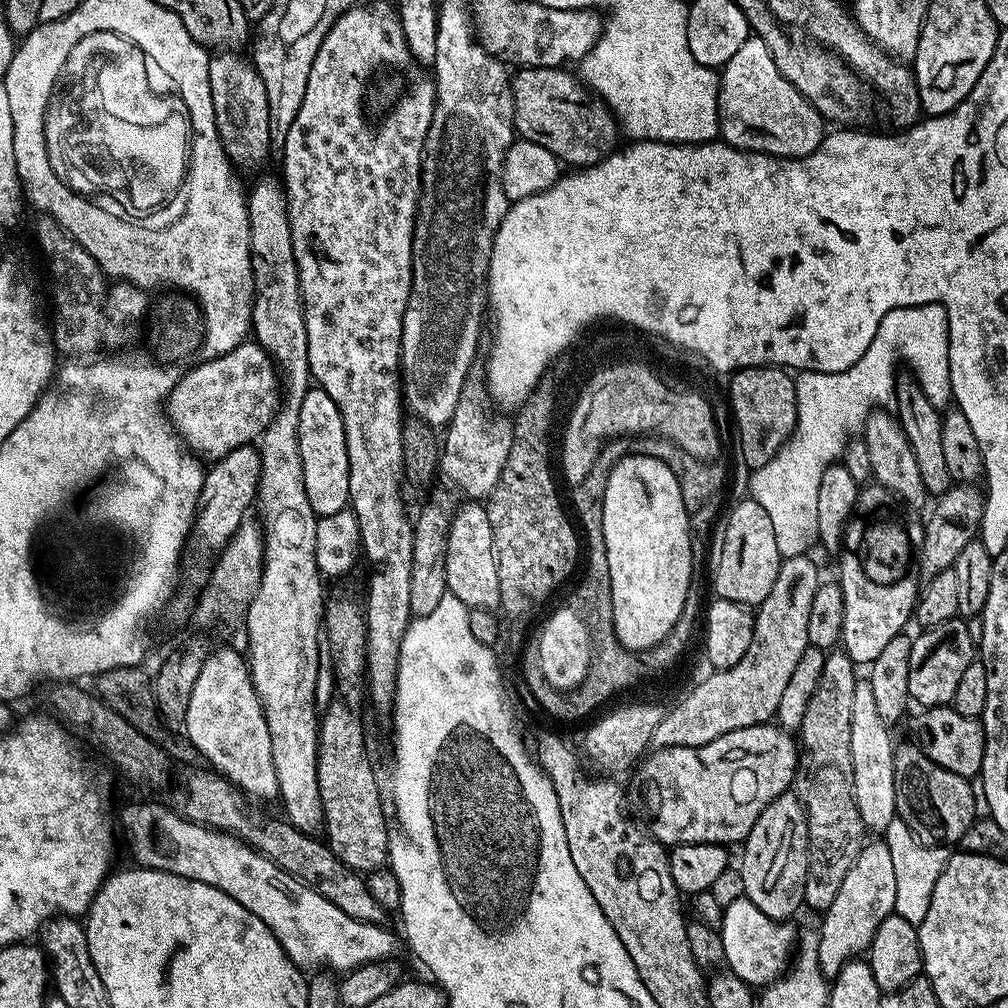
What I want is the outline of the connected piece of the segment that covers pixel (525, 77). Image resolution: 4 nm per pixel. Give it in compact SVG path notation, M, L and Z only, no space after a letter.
M524 66L519 71L510 80L512 127L519 139L543 146L565 165L572 164L568 166L573 169L591 168L617 151L616 139L621 139L622 132L616 117L603 100L589 91L583 79L572 77L567 67Z

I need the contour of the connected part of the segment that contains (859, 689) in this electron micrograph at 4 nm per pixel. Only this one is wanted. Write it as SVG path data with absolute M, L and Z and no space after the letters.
M857 679L854 686L850 717L850 762L854 766L854 798L865 829L872 834L884 834L894 824L896 815L896 787L894 786L894 758L897 745L892 744L889 725L878 718L871 679Z

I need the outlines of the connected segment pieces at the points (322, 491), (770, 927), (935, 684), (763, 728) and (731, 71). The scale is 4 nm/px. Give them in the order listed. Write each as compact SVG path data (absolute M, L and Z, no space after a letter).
M319 386L309 387L306 398L302 398L302 410L298 418L298 446L302 454L306 498L310 498L310 506L317 517L338 514L338 510L349 507L350 470L342 414L338 414L338 406L330 394L326 394Z
M737 895L737 900L727 901L724 904L724 917L722 918L722 926L718 929L720 941L724 947L724 964L727 971L733 972L738 978L742 978L750 986L767 986L773 984L784 975L789 967L790 961L794 955L794 949L798 944L798 928L795 923L781 922L772 920L766 914L762 914L762 910L758 910L758 906L754 906L754 902L750 902L747 896Z
M963 619L947 620L933 628L923 629L912 641L910 650L910 697L913 701L920 703L921 709L943 708L951 705L954 698L954 690L958 690L958 682L966 671L966 666L974 662L974 632L967 628L969 626Z
M772 722L755 724L749 728L734 730L730 734L722 734L696 748L678 746L653 751L635 769L636 777L632 780L632 792L640 803L639 819L648 835L665 846L739 845L750 834L754 822L758 822L758 814L762 814L762 810L766 810L766 806L770 806L774 798L778 798L793 787L797 763L798 744L793 733Z
M749 38L745 44L738 46L738 54L734 54L734 58L730 58L730 62L725 64L719 73L720 78L720 136L723 143L728 144L732 148L742 148L745 152L765 152L768 156L778 156L781 158L803 158L811 154L815 148L819 148L826 135L826 121L823 116L817 112L814 105L803 96L796 87L790 82L786 82L786 78L782 78L782 74L778 70L778 66L774 66L774 58L770 54L770 50L766 46L766 42Z

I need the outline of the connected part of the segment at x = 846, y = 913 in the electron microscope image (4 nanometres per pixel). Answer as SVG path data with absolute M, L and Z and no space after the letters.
M872 838L860 849L854 866L850 866L846 878L842 878L842 887L838 890L834 902L822 914L824 920L818 925L818 966L822 974L829 978L840 975L844 966L863 957L878 934L878 926L887 916L895 913L895 890L893 859L884 838Z

